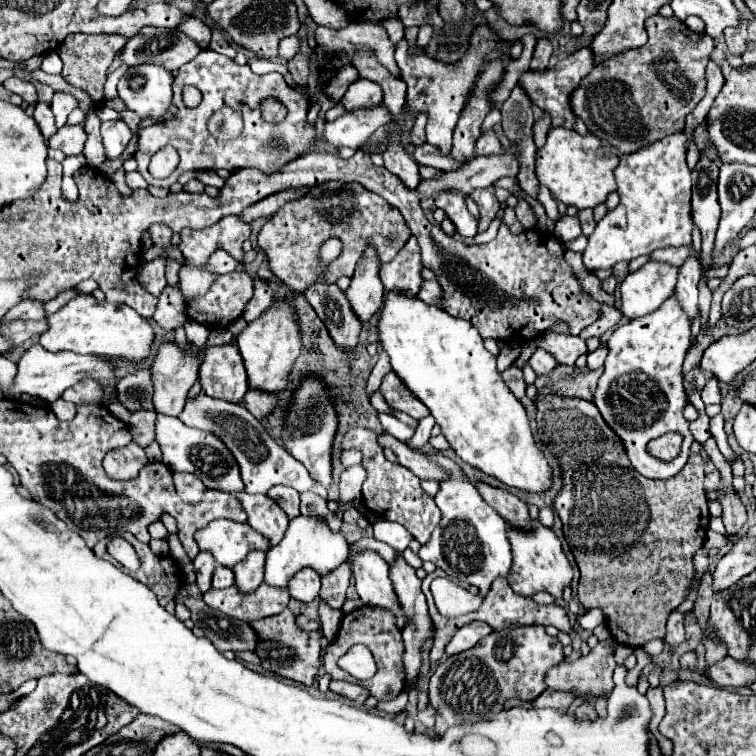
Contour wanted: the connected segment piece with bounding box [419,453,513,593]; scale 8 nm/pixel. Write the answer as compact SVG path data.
M441 453L427 455L441 463L443 469L449 471L451 479L441 483L441 491L435 495L435 503L441 509L441 521L435 527L431 539L421 545L419 557L423 561L435 563L439 569L443 569L449 577L455 577L459 581L465 581L469 585L479 587L479 591L487 593L491 583L497 577L507 577L511 569L511 545L507 539L507 527L505 521L499 517L499 513L489 507L475 485L467 481L461 467L451 461L449 457Z

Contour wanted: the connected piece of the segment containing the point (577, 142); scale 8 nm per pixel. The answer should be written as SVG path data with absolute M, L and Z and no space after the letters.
M555 127L547 135L547 143L541 151L537 151L537 179L541 185L545 185L551 195L565 203L573 205L579 211L581 209L593 209L601 203L605 203L607 195L617 191L615 185L615 167L619 165L619 155L615 159L615 151L611 147L605 147L595 135L579 135L573 129Z

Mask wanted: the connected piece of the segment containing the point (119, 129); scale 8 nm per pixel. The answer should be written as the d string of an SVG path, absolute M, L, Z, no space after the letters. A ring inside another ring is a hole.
M105 121L101 123L101 135L103 135L103 145L105 145L105 153L109 159L119 157L129 139L131 139L131 131L125 125L125 121Z

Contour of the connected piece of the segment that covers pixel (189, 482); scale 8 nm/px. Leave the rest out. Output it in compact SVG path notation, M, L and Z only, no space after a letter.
M175 473L173 475L173 481L175 481L175 489L179 493L179 497L187 503L197 503L201 497L203 497L203 483L197 475L191 475L191 473Z

